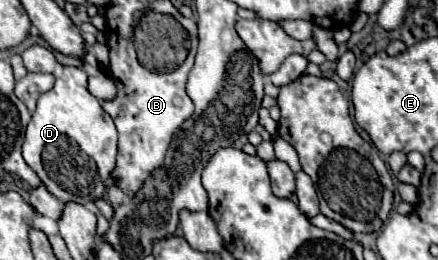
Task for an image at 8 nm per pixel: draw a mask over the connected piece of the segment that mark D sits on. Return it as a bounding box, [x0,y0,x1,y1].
[23,67,117,203]

